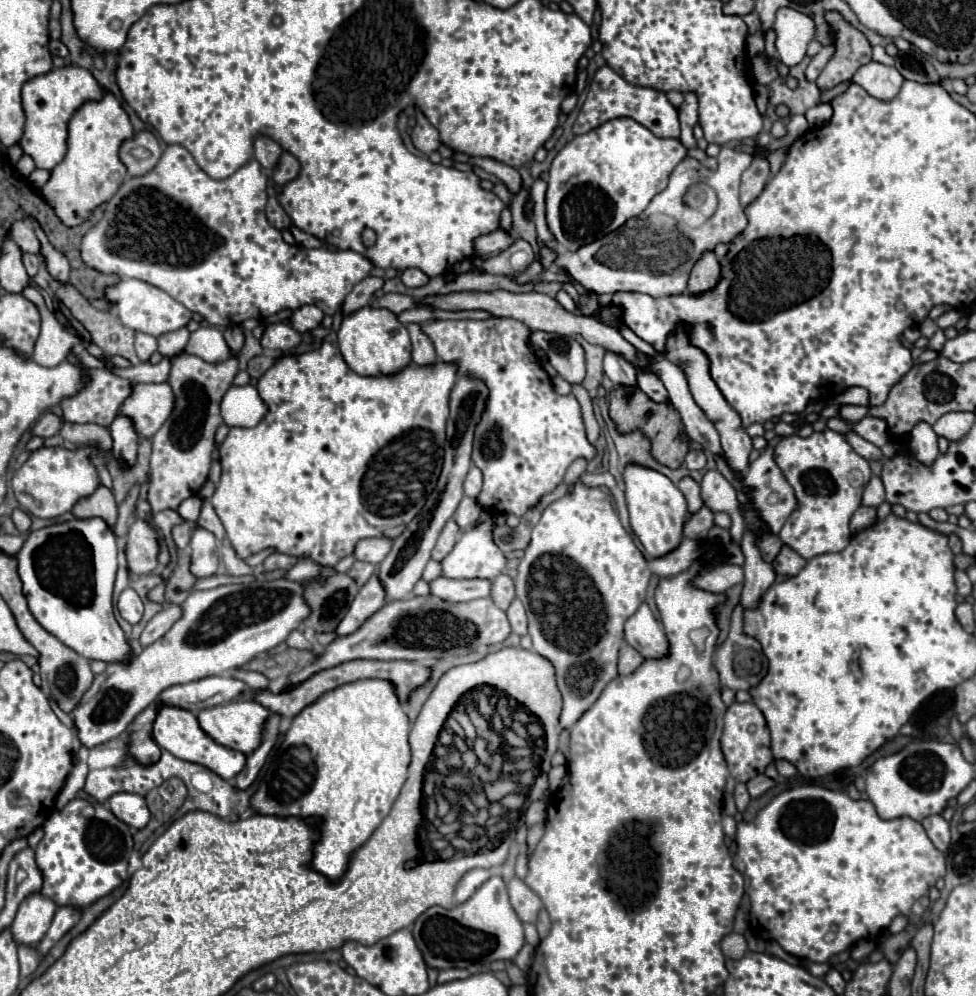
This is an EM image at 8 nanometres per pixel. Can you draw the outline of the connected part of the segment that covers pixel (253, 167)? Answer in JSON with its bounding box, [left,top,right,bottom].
[83,146,373,326]

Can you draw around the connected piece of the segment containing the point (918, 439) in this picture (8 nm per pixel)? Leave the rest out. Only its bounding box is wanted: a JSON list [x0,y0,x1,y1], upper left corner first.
[909,422,939,466]

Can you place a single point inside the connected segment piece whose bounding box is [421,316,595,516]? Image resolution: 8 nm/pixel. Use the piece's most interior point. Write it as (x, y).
(527, 436)

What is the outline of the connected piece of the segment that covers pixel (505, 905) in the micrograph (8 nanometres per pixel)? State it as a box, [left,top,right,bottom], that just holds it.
[413,876,525,974]

